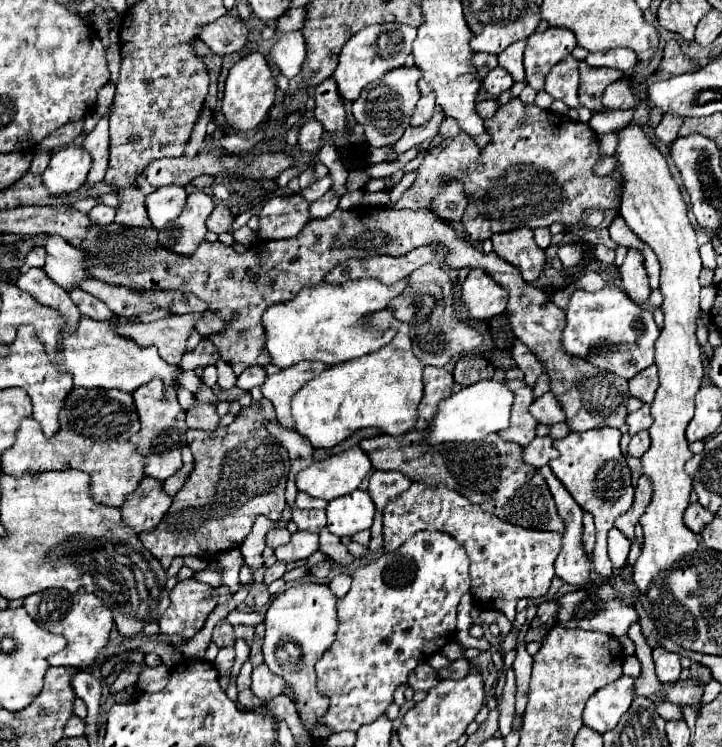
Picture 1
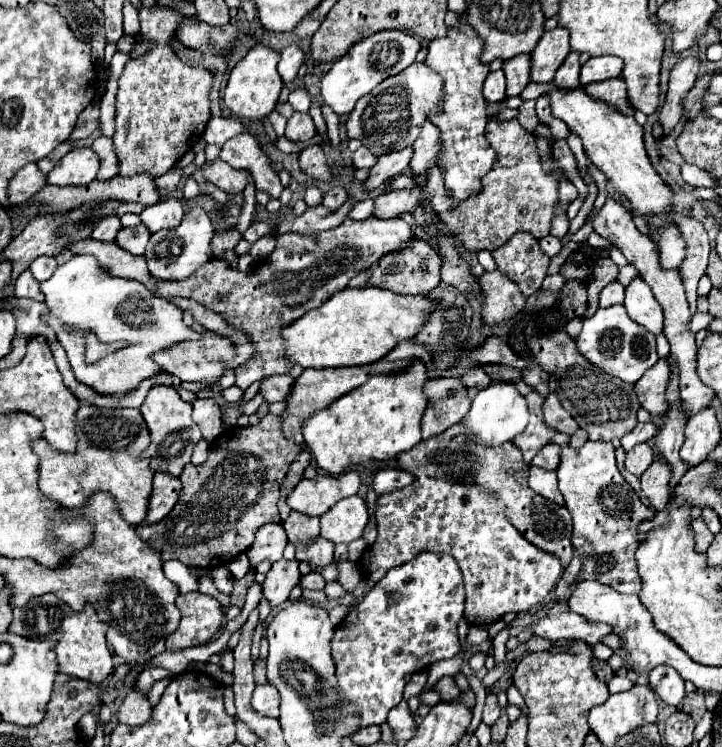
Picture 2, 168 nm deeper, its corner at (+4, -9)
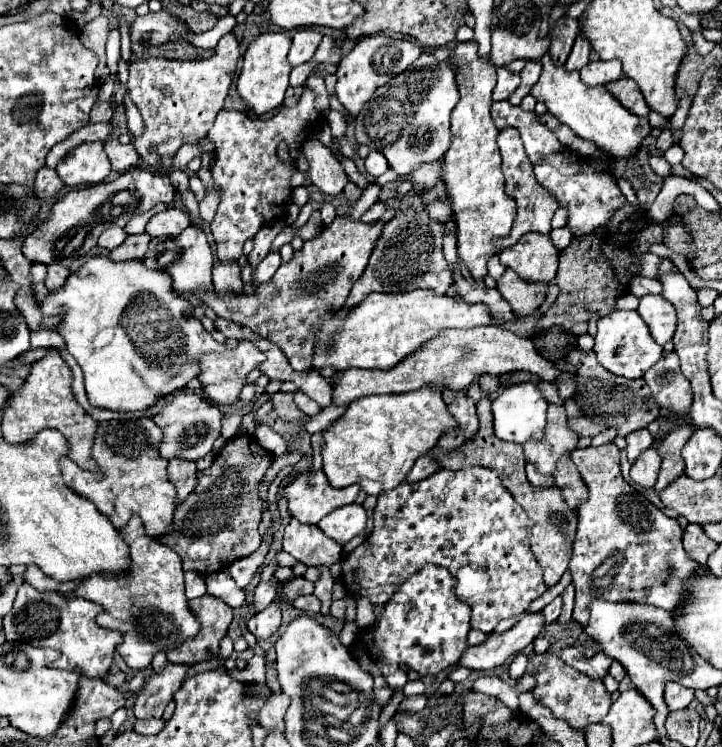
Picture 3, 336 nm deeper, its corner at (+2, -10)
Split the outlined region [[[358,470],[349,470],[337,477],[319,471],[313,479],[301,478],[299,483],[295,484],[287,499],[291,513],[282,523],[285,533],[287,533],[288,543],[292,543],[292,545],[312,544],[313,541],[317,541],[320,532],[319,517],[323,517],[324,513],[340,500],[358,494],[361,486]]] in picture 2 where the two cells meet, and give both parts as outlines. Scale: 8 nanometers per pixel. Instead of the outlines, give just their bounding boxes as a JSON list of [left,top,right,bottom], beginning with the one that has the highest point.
[[287,470,361,517],[282,511,320,545]]

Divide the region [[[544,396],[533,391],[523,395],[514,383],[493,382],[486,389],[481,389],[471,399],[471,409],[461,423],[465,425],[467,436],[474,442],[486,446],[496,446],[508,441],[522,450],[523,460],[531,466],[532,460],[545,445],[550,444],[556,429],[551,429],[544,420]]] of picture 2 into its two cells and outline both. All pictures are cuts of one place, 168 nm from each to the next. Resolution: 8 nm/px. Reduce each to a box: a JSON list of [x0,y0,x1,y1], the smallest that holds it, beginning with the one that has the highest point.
[[461,382,529,446],[511,391,557,466]]

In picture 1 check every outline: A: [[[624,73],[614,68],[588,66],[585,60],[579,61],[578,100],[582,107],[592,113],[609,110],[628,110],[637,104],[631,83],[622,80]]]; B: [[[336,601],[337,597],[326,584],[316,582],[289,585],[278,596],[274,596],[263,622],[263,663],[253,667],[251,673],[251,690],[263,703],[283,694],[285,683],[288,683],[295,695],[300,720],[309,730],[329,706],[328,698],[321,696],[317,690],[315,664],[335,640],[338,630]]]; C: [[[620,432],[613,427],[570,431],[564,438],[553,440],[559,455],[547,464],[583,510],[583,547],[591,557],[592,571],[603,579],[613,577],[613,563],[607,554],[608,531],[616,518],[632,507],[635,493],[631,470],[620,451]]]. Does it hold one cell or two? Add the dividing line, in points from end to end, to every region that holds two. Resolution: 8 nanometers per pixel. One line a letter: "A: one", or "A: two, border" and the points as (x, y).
A: two, border (621, 80), (612, 82), (600, 94), (603, 110)
B: two, border (263, 663), (274, 673), (285, 682)
C: two, border (583, 511), (585, 510), (593, 518), (594, 522), (594, 544), (590, 555)

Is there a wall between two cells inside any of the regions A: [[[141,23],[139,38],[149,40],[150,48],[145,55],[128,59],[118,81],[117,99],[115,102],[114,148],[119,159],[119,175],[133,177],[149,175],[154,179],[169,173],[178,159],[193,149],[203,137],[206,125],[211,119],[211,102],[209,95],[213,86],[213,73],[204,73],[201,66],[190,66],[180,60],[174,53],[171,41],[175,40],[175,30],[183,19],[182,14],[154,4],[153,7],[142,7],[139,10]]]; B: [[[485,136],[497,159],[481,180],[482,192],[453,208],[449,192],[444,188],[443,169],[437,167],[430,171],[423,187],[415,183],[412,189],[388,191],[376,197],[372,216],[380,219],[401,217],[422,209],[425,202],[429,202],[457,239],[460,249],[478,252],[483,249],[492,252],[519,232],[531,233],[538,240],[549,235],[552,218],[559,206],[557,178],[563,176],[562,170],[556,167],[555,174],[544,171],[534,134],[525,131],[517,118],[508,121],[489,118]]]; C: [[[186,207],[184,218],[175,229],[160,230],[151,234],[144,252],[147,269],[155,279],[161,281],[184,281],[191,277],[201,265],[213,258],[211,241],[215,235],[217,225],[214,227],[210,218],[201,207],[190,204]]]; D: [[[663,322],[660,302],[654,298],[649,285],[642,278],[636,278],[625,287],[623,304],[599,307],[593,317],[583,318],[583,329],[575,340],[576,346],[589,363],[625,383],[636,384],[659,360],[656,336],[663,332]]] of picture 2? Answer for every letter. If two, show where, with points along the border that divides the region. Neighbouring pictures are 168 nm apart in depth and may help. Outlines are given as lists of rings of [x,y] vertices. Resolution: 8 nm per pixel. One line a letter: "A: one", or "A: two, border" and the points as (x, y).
A: one
B: one
C: one
D: two, border (623, 304), (625, 311), (655, 336)

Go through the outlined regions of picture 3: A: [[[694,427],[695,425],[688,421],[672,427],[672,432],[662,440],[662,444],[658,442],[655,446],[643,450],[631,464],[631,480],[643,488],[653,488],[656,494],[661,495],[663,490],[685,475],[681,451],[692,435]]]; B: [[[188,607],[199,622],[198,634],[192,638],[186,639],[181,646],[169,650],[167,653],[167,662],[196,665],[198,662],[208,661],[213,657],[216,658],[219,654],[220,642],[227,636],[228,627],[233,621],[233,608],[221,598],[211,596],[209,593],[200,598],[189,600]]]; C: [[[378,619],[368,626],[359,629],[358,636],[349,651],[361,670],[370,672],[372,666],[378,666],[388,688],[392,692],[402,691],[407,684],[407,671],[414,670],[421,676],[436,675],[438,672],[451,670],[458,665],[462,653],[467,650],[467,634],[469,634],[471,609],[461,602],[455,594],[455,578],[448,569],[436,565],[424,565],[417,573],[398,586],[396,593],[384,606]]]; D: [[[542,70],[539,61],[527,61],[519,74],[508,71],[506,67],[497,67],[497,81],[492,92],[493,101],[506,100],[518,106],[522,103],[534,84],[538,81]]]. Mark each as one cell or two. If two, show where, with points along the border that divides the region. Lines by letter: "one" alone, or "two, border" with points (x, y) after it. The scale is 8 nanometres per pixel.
A: two, border (656, 445), (660, 465), (653, 487)
B: one
C: one
D: two, border (519, 74), (519, 84), (507, 100)

